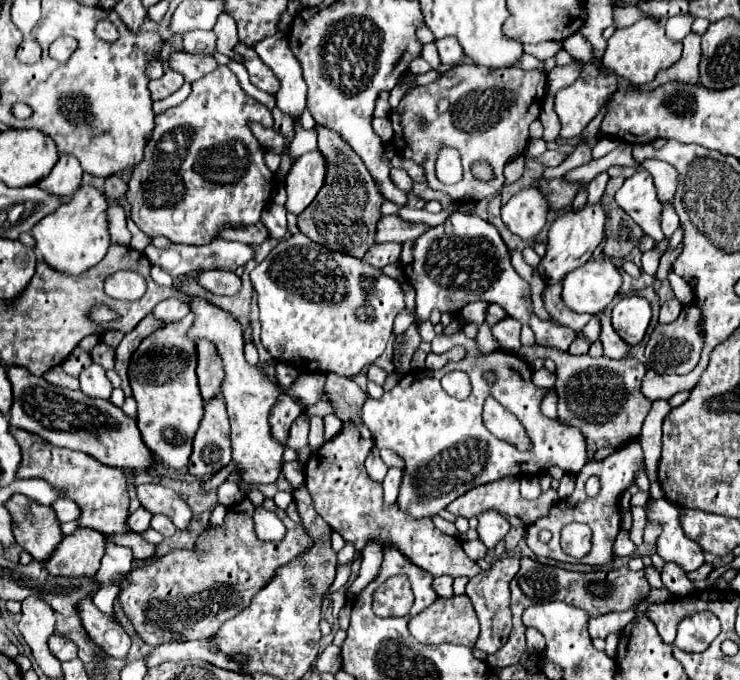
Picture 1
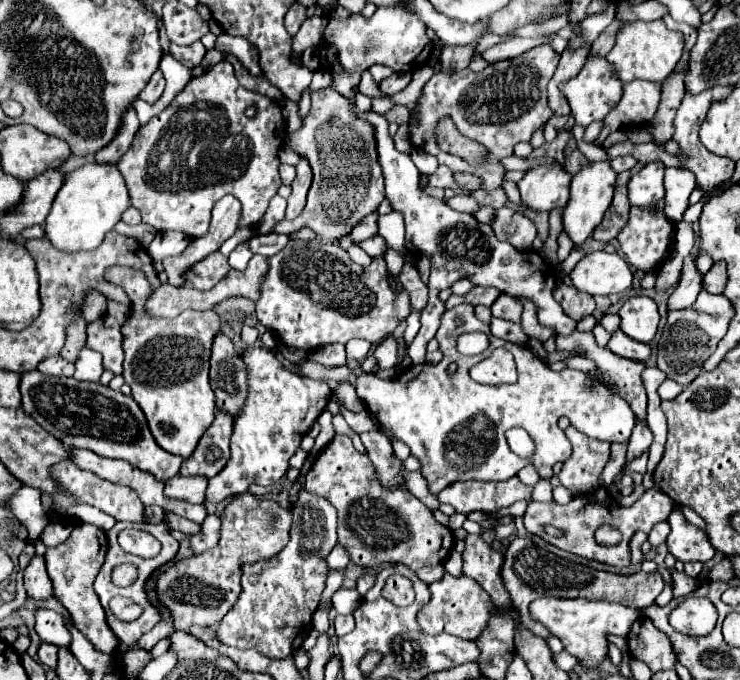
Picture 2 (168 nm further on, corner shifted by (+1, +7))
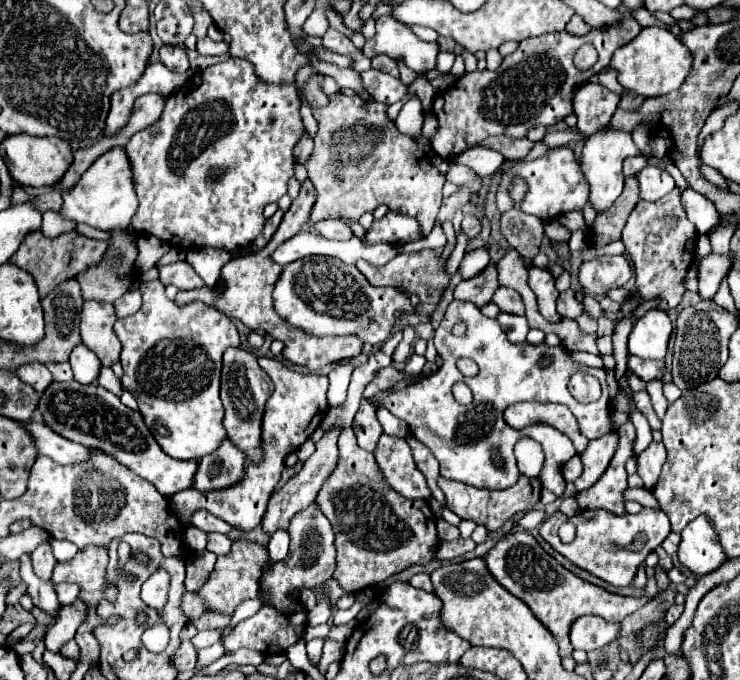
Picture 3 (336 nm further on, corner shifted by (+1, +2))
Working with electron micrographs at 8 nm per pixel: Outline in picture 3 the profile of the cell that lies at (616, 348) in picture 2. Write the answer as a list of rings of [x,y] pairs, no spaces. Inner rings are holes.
[[[628,356],[628,370],[634,372],[644,382],[650,382],[654,378],[662,378],[664,362],[662,360],[644,360],[638,356]]]

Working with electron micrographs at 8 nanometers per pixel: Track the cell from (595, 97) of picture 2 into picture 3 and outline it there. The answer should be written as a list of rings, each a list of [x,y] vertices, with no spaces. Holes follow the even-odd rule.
[[[598,82],[582,84],[574,94],[574,114],[578,116],[578,130],[594,134],[602,130],[618,108],[620,98]]]

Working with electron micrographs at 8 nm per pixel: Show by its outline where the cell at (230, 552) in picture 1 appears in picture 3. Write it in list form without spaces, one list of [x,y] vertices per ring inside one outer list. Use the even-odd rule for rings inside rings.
[[[234,540],[230,554],[218,556],[212,574],[208,576],[204,586],[196,592],[204,602],[204,610],[230,616],[240,602],[248,600],[248,598],[258,598],[260,574],[262,574],[264,564],[268,564],[268,562],[270,562],[270,554],[268,554],[266,546],[252,542],[252,540]]]

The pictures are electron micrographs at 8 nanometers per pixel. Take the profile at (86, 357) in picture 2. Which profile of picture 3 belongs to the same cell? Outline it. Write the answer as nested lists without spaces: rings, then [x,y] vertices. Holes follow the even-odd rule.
[[[78,344],[70,354],[70,366],[74,370],[74,378],[82,384],[96,382],[100,374],[100,362],[94,352],[90,352],[84,344]]]

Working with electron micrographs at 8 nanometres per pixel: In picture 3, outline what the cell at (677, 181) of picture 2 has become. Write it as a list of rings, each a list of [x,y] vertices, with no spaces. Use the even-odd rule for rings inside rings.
[[[686,188],[680,192],[680,200],[686,210],[688,220],[696,226],[696,230],[700,234],[706,234],[714,224],[718,224],[718,220],[720,220],[718,210],[706,196],[698,194],[692,188]]]

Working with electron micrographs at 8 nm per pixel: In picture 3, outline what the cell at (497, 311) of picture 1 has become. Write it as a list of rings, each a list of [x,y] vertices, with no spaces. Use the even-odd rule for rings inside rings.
[[[490,264],[482,274],[470,280],[462,280],[454,288],[454,300],[466,300],[482,308],[492,300],[496,290],[498,290],[498,272],[496,272],[496,266]]]

